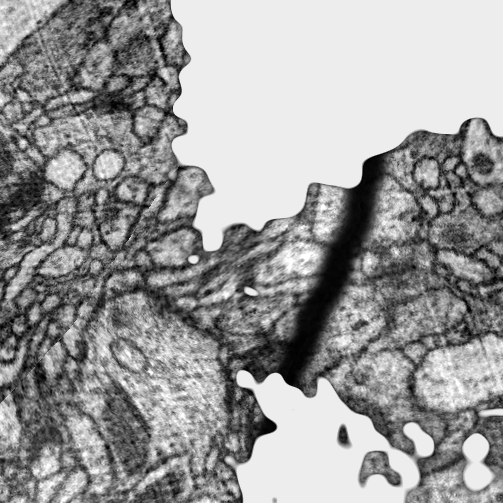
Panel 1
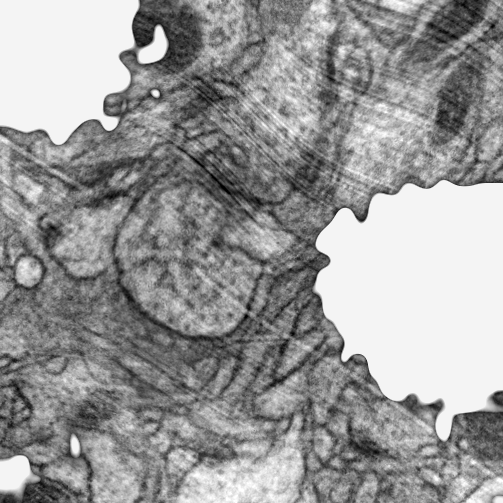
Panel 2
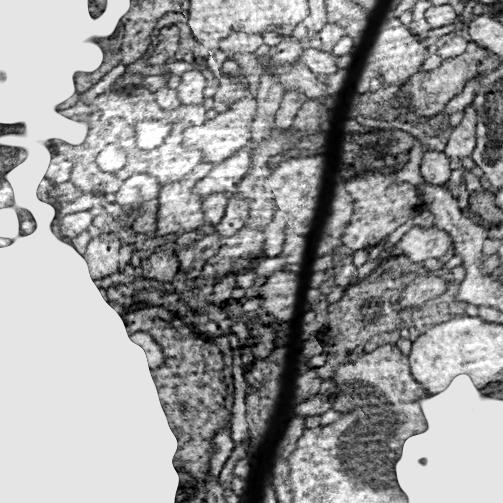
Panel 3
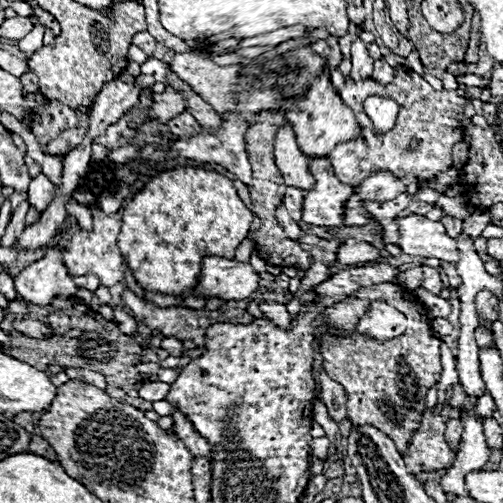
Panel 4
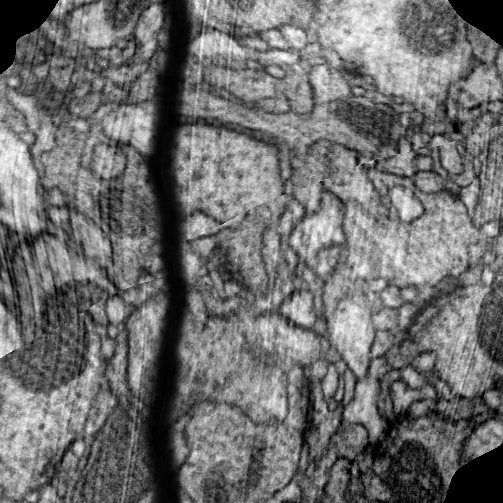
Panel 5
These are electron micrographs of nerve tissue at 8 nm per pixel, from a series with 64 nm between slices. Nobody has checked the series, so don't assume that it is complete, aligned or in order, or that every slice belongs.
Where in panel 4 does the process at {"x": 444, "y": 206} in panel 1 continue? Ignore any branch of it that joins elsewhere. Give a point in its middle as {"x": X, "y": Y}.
{"x": 17, "y": 222}

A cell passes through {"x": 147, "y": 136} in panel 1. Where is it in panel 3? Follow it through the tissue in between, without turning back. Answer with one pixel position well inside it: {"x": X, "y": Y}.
{"x": 167, "y": 97}

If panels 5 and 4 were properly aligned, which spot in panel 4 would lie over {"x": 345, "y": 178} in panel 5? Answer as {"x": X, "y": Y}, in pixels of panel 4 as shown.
{"x": 322, "y": 123}

